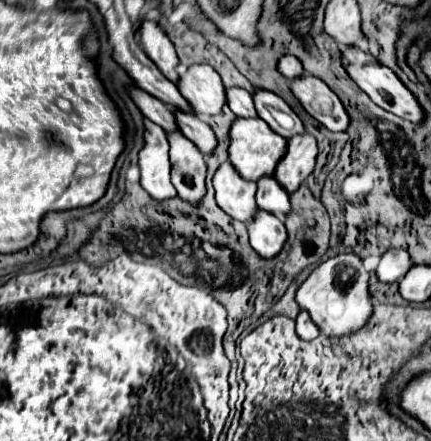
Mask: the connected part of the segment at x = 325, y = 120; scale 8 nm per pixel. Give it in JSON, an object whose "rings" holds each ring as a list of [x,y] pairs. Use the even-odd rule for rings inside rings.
{"rings":[[[305,73],[301,79],[291,81],[291,91],[299,99],[301,107],[317,119],[329,131],[345,131],[349,125],[349,115],[337,95],[319,79]]]}

